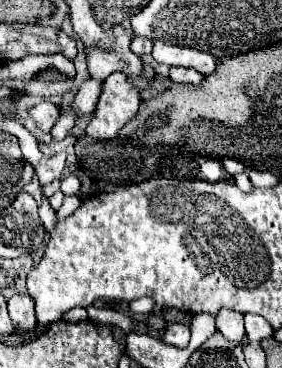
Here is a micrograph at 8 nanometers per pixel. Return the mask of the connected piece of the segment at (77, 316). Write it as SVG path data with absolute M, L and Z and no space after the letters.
M81 307L69 309L67 313L63 313L63 321L67 321L67 323L81 323L81 321L87 321L87 311L81 309Z

